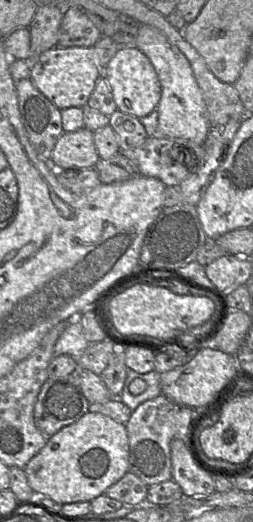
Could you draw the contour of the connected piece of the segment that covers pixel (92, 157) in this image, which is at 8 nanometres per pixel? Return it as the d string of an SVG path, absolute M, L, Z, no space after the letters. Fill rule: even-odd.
M86 128L63 133L52 151L51 165L57 170L94 168L100 157L93 133Z

